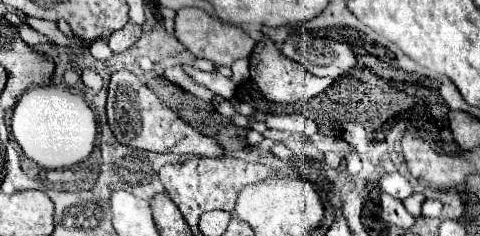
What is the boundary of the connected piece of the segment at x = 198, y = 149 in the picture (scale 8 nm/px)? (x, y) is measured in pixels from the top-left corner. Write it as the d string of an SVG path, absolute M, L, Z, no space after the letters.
M115 71L111 75L109 95L107 95L107 119L117 141L135 149L145 149L153 153L181 153L181 155L195 155L195 157L223 155L223 147L219 143L215 143L211 137L201 135L183 119L179 119L131 71Z

